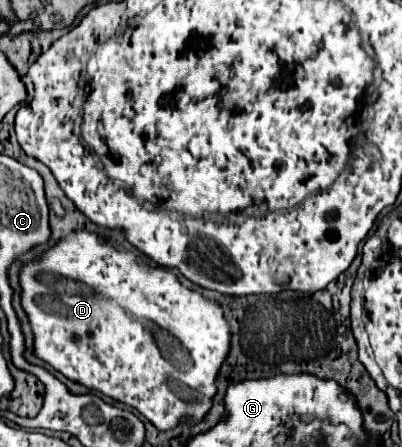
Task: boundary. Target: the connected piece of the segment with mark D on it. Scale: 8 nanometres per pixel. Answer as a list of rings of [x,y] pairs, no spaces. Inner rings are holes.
[[[72,231],[56,241],[54,247],[48,247],[34,261],[20,267],[18,283],[22,289],[20,303],[34,335],[32,353],[38,359],[52,365],[70,381],[140,411],[160,431],[174,429],[180,423],[194,427],[206,417],[216,395],[218,371],[230,353],[232,337],[224,311],[214,299],[182,285],[170,269],[150,267],[134,253],[120,251],[110,239],[94,231]],[[150,325],[174,335],[188,351],[192,363],[174,365],[164,359]]]

